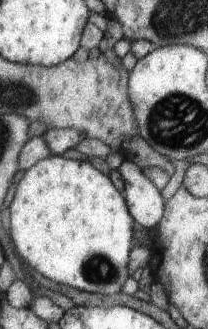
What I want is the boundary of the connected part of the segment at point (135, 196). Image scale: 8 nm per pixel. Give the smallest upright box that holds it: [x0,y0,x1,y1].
[119,162,165,228]

